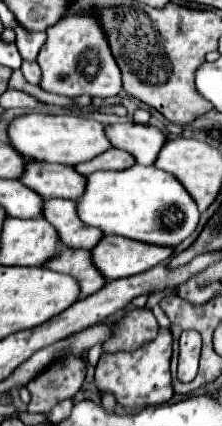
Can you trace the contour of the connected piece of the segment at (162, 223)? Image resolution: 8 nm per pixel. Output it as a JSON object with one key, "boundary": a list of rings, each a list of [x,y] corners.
{"boundary":[[[132,165],[126,171],[96,171],[86,177],[84,193],[76,199],[76,213],[82,223],[108,235],[176,247],[190,237],[198,225],[200,213],[188,191],[174,175],[156,167]]]}

